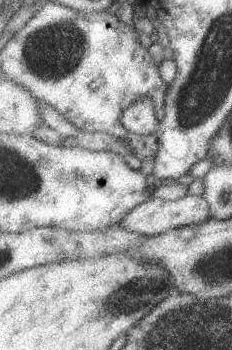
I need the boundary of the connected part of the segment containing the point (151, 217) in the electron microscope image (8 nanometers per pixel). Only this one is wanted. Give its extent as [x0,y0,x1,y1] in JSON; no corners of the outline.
[120,194,213,237]

